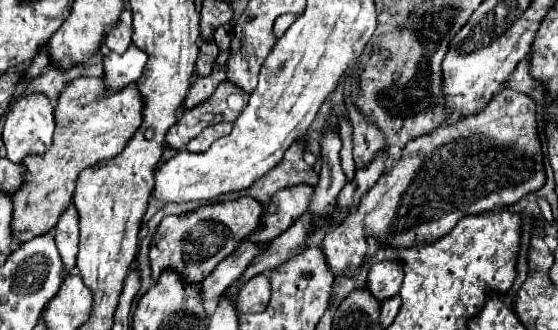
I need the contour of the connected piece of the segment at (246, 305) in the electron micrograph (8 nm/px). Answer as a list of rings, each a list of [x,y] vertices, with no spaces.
[[[263,273],[263,275],[255,275],[253,279],[249,279],[249,283],[245,283],[239,289],[235,303],[239,313],[259,313],[267,307],[269,299],[271,299],[269,277]]]

